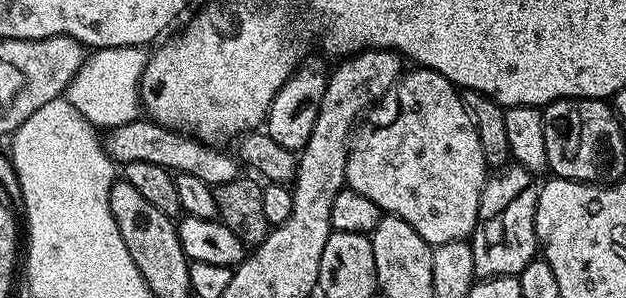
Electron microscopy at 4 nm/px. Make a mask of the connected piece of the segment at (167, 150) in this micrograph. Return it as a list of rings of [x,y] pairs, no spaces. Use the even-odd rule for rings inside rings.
[[[139,118],[119,128],[111,128],[107,136],[110,137],[105,137],[104,147],[110,153],[111,160],[122,166],[128,162],[152,162],[167,168],[171,174],[193,174],[195,178],[200,178],[200,182],[211,186],[232,182],[240,175],[239,161],[230,152],[222,152],[226,150],[213,144],[204,144],[187,133],[165,128],[149,118]]]

